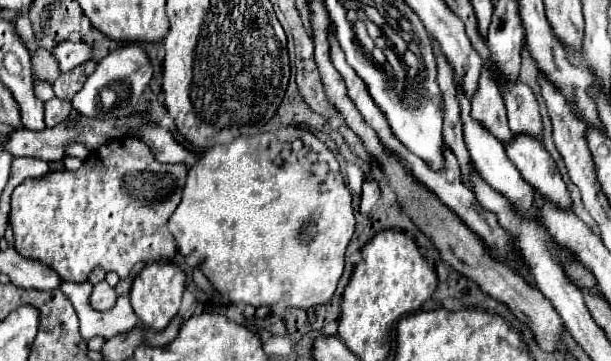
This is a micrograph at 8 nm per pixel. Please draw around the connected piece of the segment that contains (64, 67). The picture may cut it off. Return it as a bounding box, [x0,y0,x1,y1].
[53,40,91,72]

